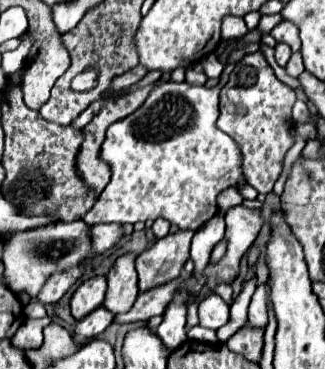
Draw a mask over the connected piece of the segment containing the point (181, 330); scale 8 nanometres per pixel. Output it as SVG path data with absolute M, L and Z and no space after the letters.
M178 292L164 312L164 322L156 328L156 336L168 350L176 350L186 340L186 294Z

